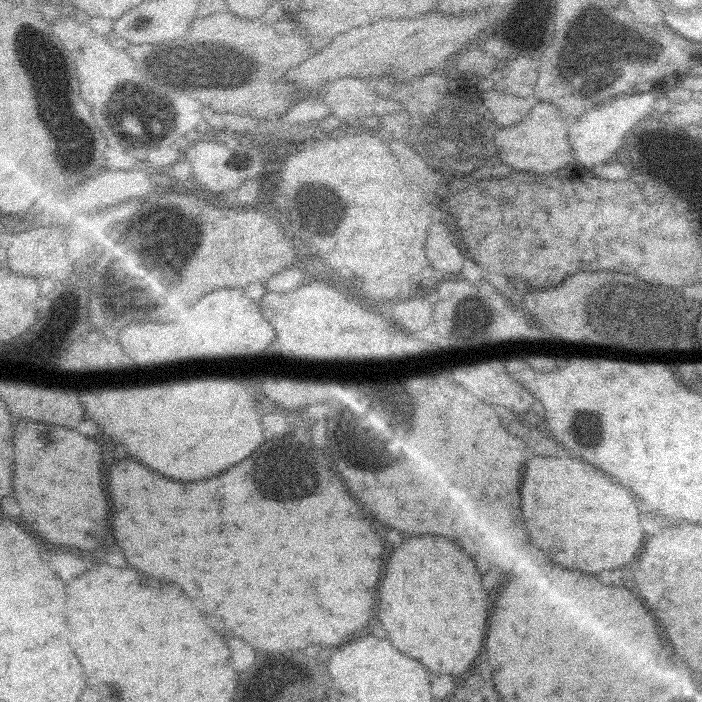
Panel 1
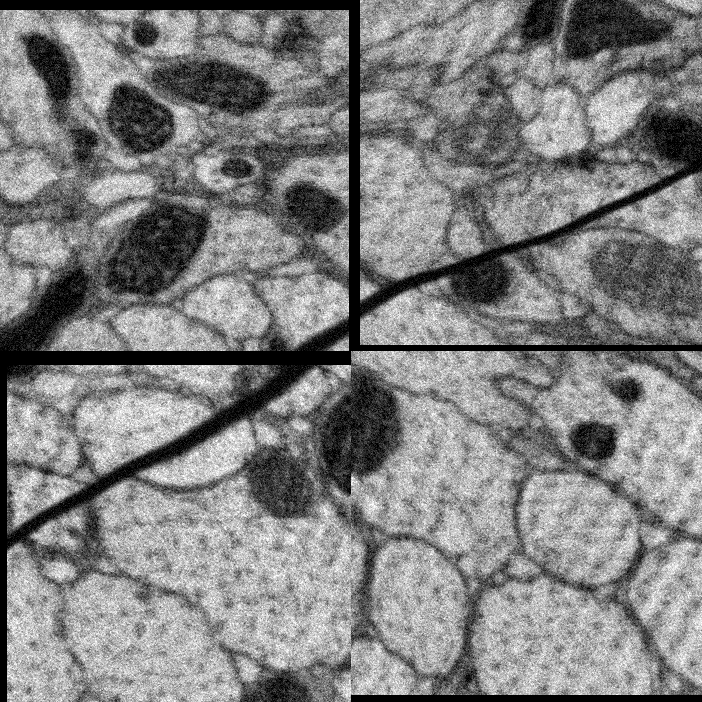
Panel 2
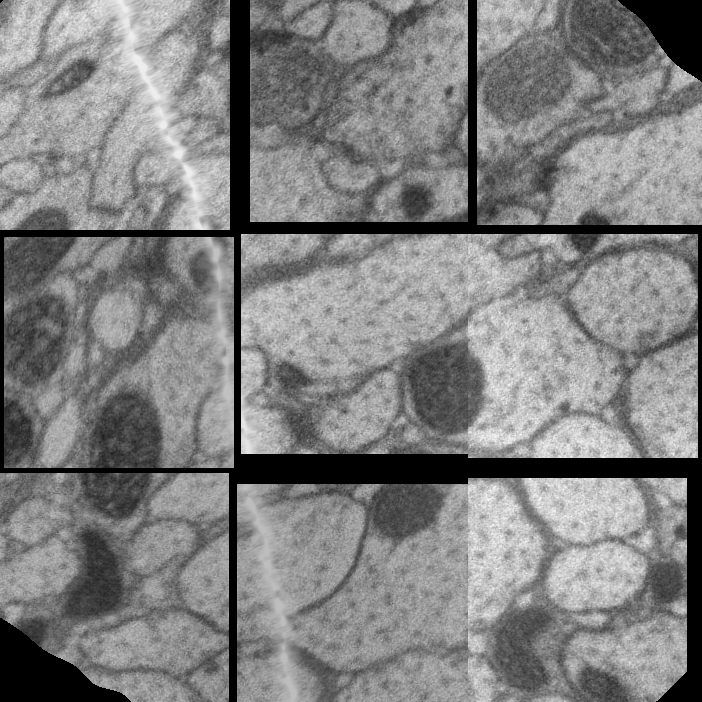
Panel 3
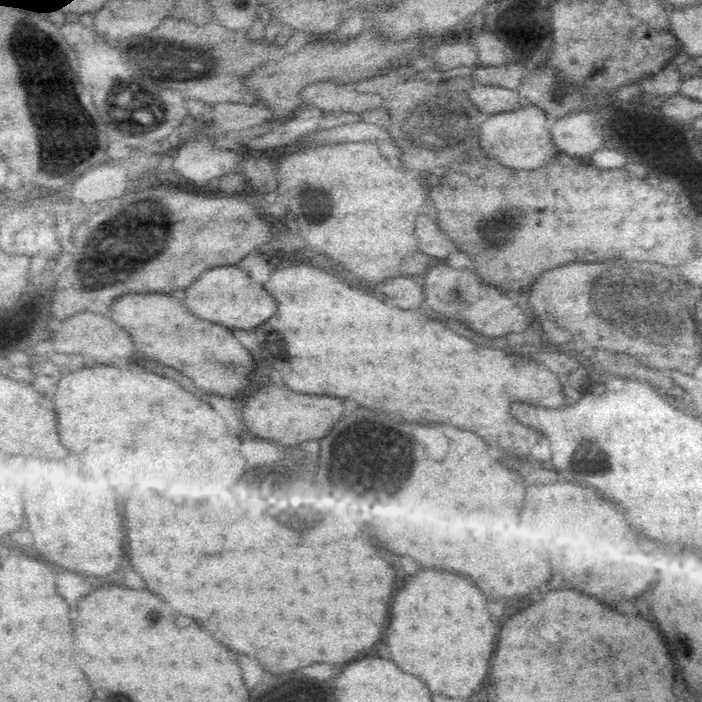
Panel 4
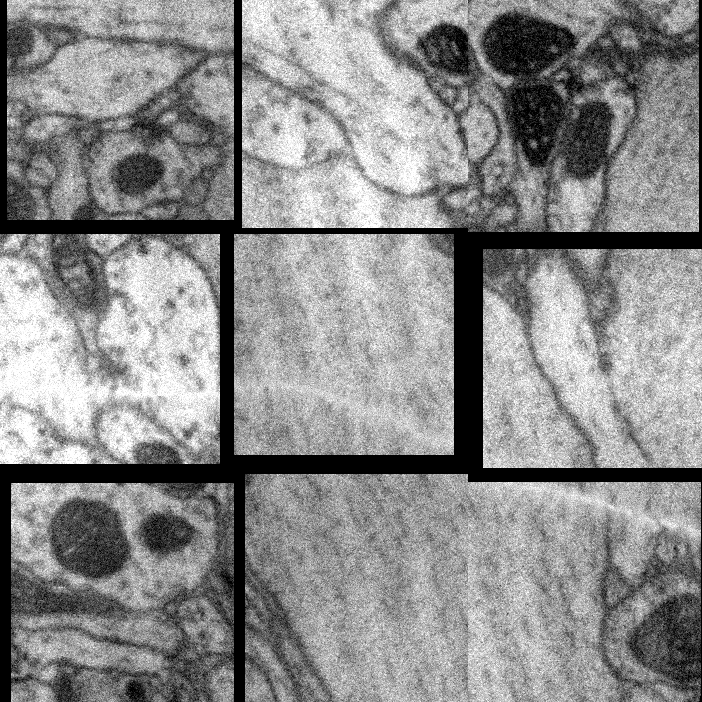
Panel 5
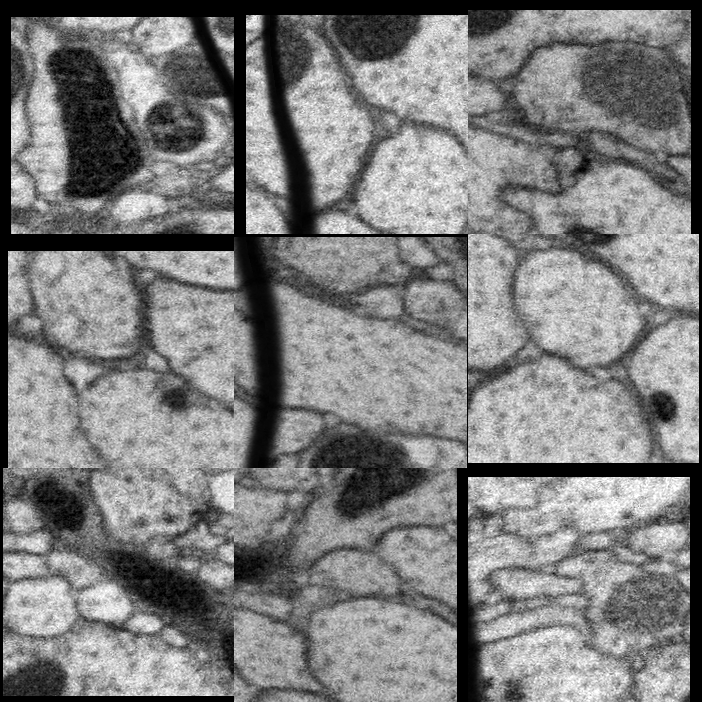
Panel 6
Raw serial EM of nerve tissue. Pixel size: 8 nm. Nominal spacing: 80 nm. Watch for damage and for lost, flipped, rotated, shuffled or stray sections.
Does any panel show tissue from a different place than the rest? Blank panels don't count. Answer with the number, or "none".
5

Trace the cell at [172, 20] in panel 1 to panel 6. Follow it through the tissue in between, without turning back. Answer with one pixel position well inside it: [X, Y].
[160, 35]

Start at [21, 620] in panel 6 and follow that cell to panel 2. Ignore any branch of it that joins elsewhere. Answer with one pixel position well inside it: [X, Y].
[560, 128]

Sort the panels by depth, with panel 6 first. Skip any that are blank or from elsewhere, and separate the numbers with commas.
6, 4, 3, 1, 2

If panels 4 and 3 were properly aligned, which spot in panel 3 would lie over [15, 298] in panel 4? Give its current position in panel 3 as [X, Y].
[80, 565]

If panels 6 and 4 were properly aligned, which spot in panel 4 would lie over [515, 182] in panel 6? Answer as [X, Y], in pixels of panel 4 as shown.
[530, 402]

